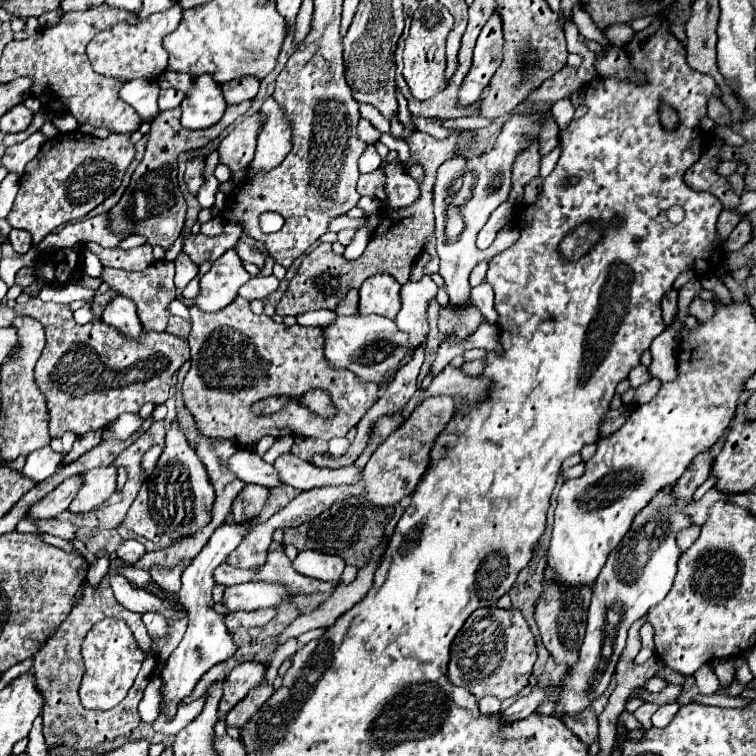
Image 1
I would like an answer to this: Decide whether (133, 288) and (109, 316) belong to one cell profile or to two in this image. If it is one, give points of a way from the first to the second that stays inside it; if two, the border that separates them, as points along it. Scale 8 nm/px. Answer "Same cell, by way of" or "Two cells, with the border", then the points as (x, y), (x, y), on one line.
Two cells, with the border (115, 293), (127, 296), (130, 300), (134, 301), (134, 304), (136, 304), (137, 308), (137, 315), (139, 316), (140, 322), (142, 323), (143, 331)

